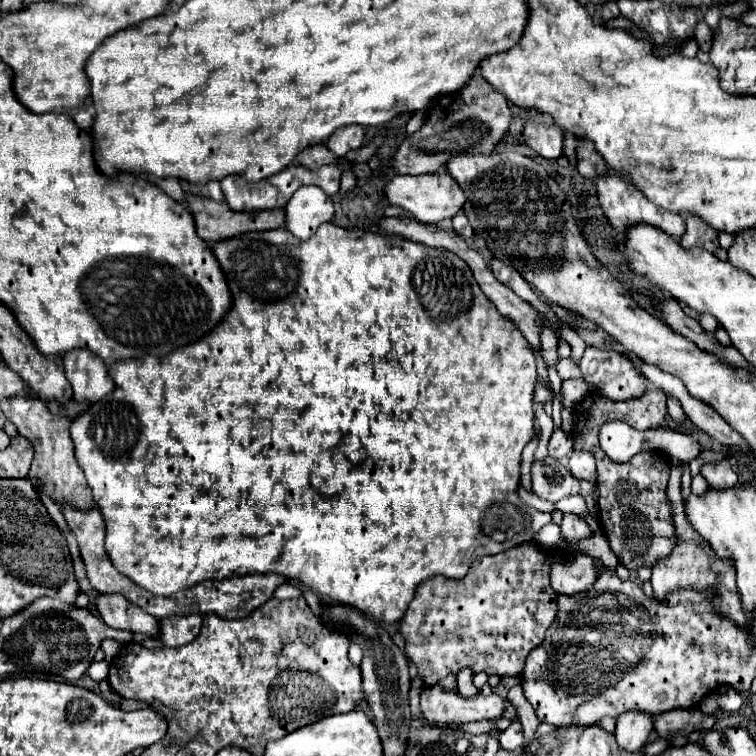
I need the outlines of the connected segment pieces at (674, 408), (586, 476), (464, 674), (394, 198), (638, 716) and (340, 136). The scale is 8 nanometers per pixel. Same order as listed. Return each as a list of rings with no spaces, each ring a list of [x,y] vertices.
[[[668,398],[668,414],[670,414],[670,418],[676,420],[678,424],[682,424],[682,422],[686,420],[686,414],[684,414],[680,402],[674,400],[674,398]]]
[[[578,450],[572,452],[568,466],[576,480],[596,482],[596,460],[590,452],[578,452]]]
[[[462,668],[460,672],[458,672],[458,690],[460,690],[460,694],[462,696],[474,696],[474,694],[478,694],[478,688],[472,684],[472,670],[470,668]]]
[[[436,172],[426,176],[394,176],[386,182],[384,196],[392,206],[404,208],[420,222],[442,222],[446,218],[452,218],[462,210],[466,202],[464,192],[448,172]]]
[[[626,712],[618,716],[614,736],[618,740],[618,746],[626,752],[636,752],[648,744],[650,732],[654,730],[650,714],[644,712]]]
[[[352,124],[350,128],[338,128],[338,132],[330,136],[326,146],[336,156],[346,156],[350,150],[358,150],[362,142],[364,142],[364,128],[358,128],[358,124]]]

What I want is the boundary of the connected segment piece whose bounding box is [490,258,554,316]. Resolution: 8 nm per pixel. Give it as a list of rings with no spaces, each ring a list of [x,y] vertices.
[[[492,260],[490,262],[490,268],[492,268],[492,272],[494,272],[494,276],[502,282],[502,284],[506,284],[506,286],[510,286],[518,296],[522,296],[524,300],[528,300],[528,302],[532,302],[534,304],[534,308],[538,308],[538,310],[542,310],[542,312],[546,312],[548,316],[554,316],[554,312],[552,312],[552,308],[550,306],[546,306],[544,302],[540,302],[538,300],[538,296],[534,294],[534,290],[532,290],[532,286],[520,276],[520,272],[516,270],[516,268],[510,268],[510,266],[506,266],[506,264],[502,264],[500,260]]]

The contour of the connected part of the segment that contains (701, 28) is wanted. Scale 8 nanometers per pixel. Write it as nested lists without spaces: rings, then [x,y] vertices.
[[[700,22],[700,24],[696,26],[696,30],[694,30],[694,40],[698,42],[698,46],[700,46],[702,52],[708,52],[708,50],[710,50],[710,44],[712,44],[714,36],[712,36],[712,30],[708,28],[706,22]]]

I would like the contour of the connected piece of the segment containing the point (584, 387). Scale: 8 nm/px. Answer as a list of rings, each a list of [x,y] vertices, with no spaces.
[[[582,378],[580,380],[564,380],[562,390],[560,390],[560,402],[566,408],[574,408],[578,404],[578,400],[584,398],[584,394],[588,394],[588,384]]]

